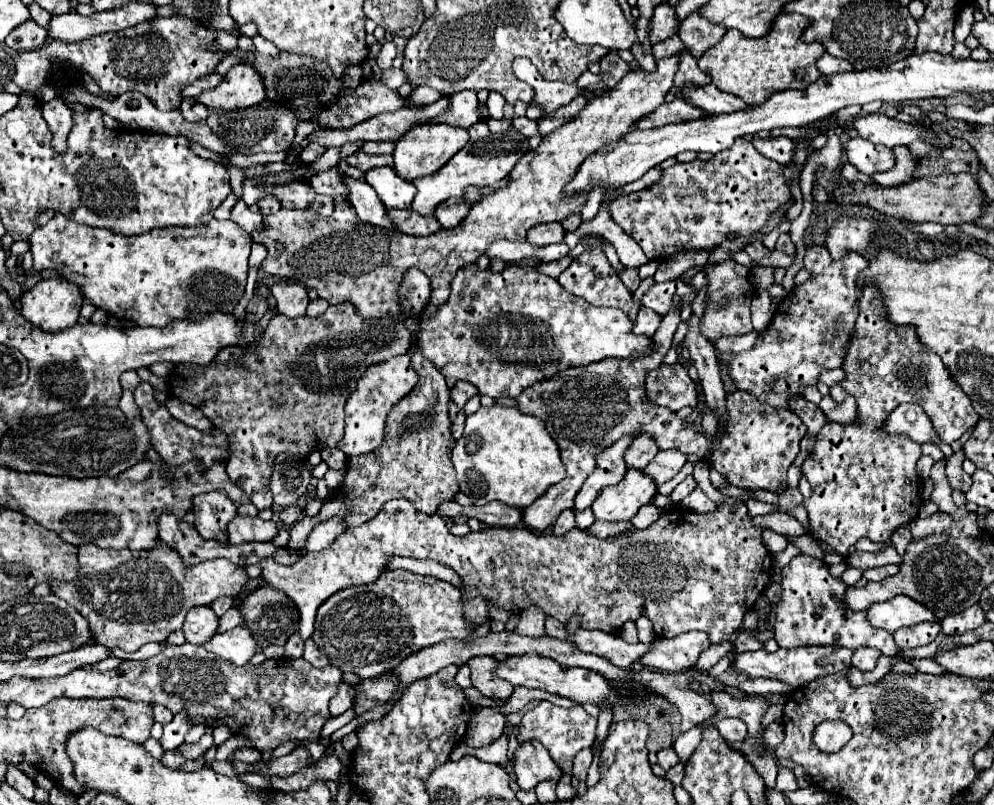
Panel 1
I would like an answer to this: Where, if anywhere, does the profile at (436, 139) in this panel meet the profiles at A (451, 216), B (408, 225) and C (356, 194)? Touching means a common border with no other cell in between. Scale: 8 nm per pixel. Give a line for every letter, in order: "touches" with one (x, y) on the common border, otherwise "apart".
A: apart
B: apart
C: apart

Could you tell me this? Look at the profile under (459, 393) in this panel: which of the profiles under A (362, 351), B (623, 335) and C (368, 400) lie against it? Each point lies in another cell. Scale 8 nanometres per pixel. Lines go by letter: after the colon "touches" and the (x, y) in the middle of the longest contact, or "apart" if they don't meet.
A: apart
B: touches (468, 382)
C: apart

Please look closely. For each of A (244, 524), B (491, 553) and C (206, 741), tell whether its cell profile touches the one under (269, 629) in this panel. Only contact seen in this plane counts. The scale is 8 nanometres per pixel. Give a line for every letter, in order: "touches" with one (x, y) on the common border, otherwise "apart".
A: apart
B: touches (291, 599)
C: apart

